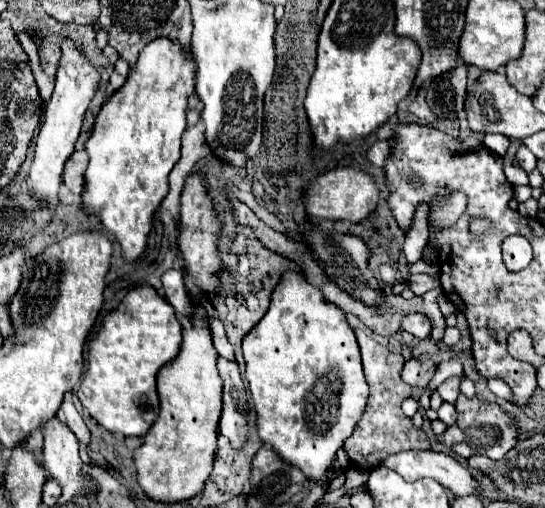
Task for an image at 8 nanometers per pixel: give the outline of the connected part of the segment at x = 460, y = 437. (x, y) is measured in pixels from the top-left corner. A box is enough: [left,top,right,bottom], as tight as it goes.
[436,396,518,460]

